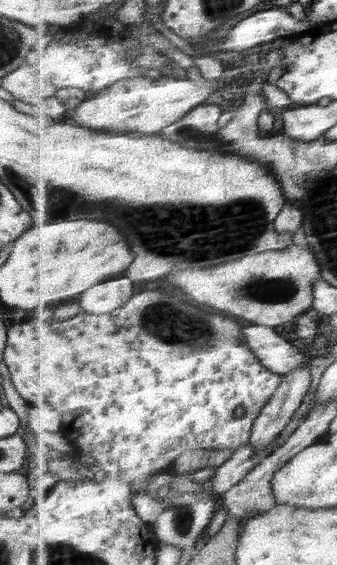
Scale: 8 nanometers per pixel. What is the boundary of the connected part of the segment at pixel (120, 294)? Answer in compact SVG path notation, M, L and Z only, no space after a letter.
M123 275L89 289L89 293L81 297L81 305L89 314L109 314L124 308L137 293L133 280Z

